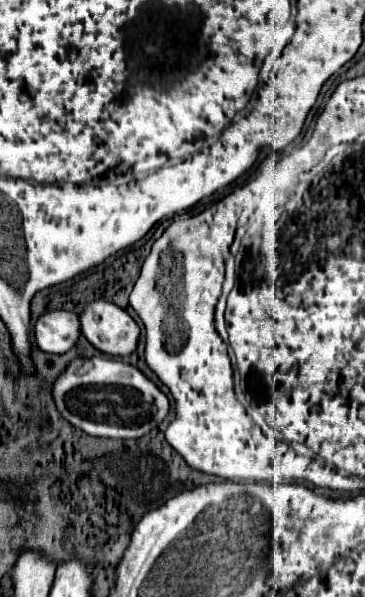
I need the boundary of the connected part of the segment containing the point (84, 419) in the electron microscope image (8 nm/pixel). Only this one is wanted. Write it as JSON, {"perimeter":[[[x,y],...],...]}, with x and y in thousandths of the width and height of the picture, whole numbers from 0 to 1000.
{"perimeter":[[[258,600],[258,616],[230,626],[214,630],[203,626],[208,613],[186,610],[186,616],[148,637],[142,643],[142,670],[153,677],[153,687],[164,690],[164,697],[175,704],[186,704],[197,714],[219,717],[225,724],[247,727],[247,730],[268,730],[268,734],[384,734],[395,727],[405,727],[422,714],[433,714],[438,704],[455,700],[460,693],[460,667],[433,653],[433,647],[405,637],[378,616],[367,616],[362,610],[345,610],[334,603],[312,603],[312,600]]]}

